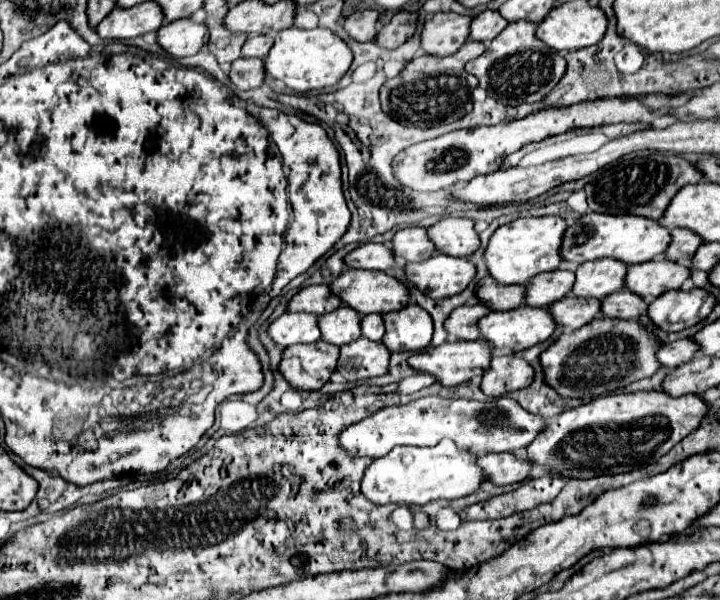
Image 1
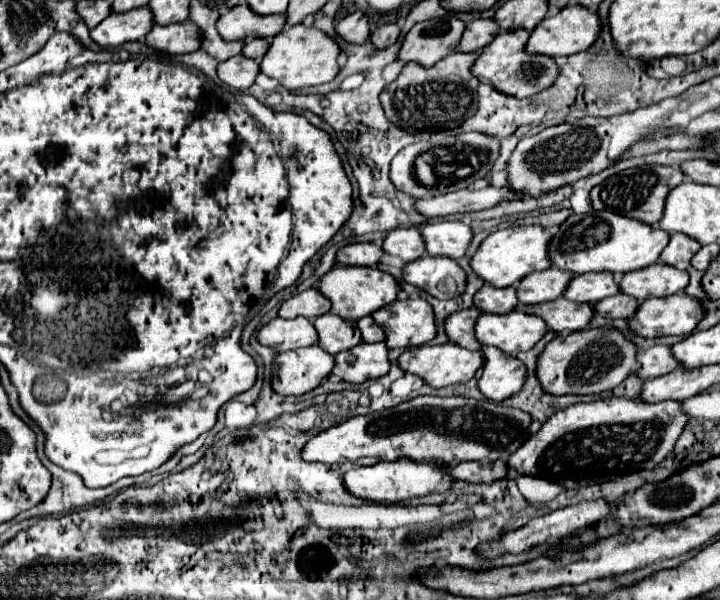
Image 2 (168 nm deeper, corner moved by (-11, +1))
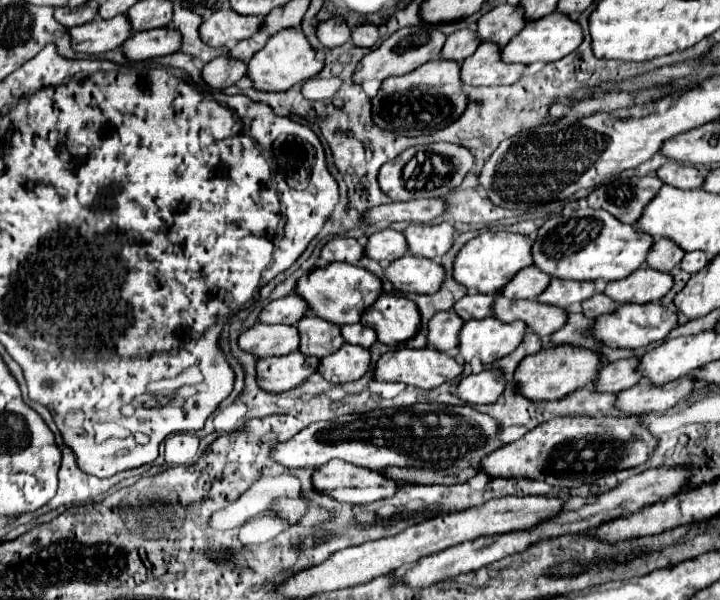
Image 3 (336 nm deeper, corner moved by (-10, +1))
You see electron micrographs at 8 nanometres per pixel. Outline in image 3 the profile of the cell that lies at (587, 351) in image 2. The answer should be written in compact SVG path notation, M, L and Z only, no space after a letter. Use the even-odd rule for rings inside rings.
M550 347L550 349L540 349L536 355L528 355L522 359L522 365L518 365L518 369L514 371L514 381L518 385L518 391L530 399L530 401L554 401L554 399L562 399L568 393L576 391L576 389L584 389L584 385L588 387L596 377L598 377L598 369L600 369L600 355L590 351L590 349L582 349L582 347Z

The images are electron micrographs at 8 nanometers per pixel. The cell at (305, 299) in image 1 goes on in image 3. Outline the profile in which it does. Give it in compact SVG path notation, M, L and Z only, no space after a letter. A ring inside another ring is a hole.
M288 295L276 301L270 301L262 311L258 321L266 323L266 325L274 325L274 323L284 323L284 325L296 325L304 315L306 315L308 307L306 301L302 301L302 297L298 295Z

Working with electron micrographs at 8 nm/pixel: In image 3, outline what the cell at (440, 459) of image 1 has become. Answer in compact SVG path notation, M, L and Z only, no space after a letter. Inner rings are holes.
M328 461L326 465L318 467L312 475L312 483L314 483L314 491L318 495L330 497L340 503L350 503L350 505L366 505L366 503L372 503L378 499L392 497L394 487L398 485L394 479L390 479L378 471L366 469L366 467L356 467L356 465L350 465L344 461Z

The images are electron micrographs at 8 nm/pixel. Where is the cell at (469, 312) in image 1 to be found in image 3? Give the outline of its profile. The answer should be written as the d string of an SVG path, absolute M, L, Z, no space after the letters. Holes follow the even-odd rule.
M452 309L436 313L428 321L428 347L434 347L444 353L456 353L462 323L464 321Z

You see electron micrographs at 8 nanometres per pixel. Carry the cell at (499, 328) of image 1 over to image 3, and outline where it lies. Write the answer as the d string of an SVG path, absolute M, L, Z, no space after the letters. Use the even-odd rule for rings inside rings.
M496 317L466 321L458 333L460 357L466 363L478 357L484 365L490 365L512 353L520 345L524 333L526 325L522 321L502 323Z

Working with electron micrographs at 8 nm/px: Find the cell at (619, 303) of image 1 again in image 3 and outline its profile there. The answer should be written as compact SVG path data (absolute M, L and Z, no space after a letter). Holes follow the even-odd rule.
M604 293L602 295L594 295L590 299L586 299L582 303L582 313L588 317L588 319L596 319L600 315L606 315L606 313L612 313L616 309L616 303L610 301L610 297L606 297Z

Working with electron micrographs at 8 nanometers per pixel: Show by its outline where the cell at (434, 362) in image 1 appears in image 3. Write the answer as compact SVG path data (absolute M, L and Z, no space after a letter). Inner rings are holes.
M430 347L424 349L394 349L384 353L376 361L374 369L374 381L400 381L408 387L418 387L418 389L434 389L446 381L452 381L454 377L460 377L462 365L458 365L452 357L448 357L442 351L434 351Z

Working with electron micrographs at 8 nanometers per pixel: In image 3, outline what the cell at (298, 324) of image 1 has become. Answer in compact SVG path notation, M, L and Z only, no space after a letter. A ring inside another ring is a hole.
M256 323L238 337L238 347L254 357L286 355L298 349L298 331L292 325L264 325Z

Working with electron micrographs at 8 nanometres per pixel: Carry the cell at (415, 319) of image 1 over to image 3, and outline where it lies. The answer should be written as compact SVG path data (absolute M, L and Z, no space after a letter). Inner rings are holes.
M382 293L378 301L364 311L362 323L376 331L380 343L396 347L418 333L420 313L404 295Z

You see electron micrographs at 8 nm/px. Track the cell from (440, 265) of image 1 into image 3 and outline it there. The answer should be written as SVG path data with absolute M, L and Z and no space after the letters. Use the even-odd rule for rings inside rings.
M404 255L384 269L384 277L402 293L436 293L444 279L440 263Z

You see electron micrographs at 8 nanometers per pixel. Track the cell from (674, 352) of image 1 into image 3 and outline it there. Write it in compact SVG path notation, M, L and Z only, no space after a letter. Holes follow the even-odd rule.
M638 357L622 359L622 361L612 361L600 367L598 379L592 383L594 391L598 393L620 393L628 387L634 387L640 377L634 371L638 365Z

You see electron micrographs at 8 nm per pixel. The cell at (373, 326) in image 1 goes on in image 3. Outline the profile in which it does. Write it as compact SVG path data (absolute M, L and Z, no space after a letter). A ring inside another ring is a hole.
M354 323L354 325L344 325L340 329L342 337L346 343L352 343L352 345L360 345L360 347L370 347L372 343L376 343L376 333L374 329L368 329L360 323Z

